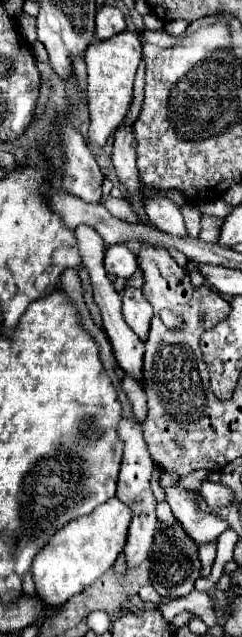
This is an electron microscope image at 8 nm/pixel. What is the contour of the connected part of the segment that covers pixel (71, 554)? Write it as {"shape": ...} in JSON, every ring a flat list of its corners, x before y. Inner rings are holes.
{"shape":[[110,498,90,516,80,516,78,520,66,524,62,532,54,534,54,540,50,540,50,544,46,544,46,548,42,548,32,562,36,594,46,608,58,608,66,604,72,596,92,586,116,562,126,544,130,516,132,512,126,504,122,504,118,498]]}

